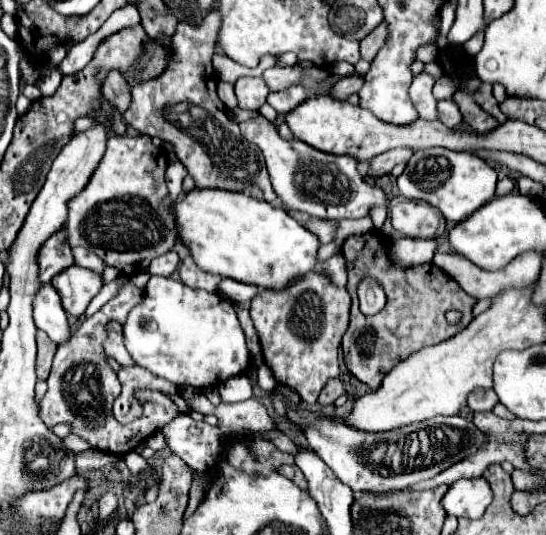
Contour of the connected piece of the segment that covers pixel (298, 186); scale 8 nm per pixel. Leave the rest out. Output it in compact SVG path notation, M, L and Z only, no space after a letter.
M264 116L250 118L240 124L242 136L256 144L266 160L266 168L272 174L270 182L278 200L286 210L300 210L314 218L324 220L342 220L342 218L364 218L370 208L386 204L386 194L368 184L356 170L356 160L350 156L324 154L300 140L284 140L278 134L278 128L268 122Z

